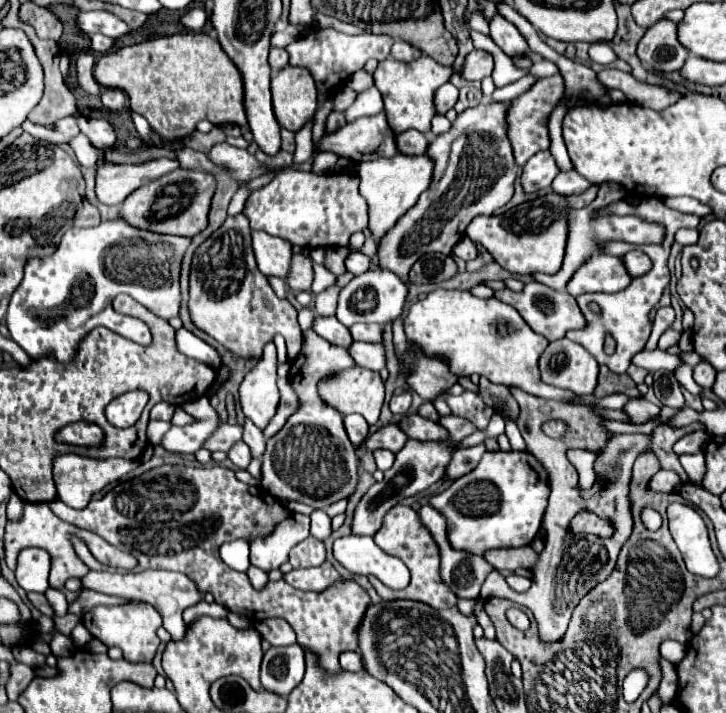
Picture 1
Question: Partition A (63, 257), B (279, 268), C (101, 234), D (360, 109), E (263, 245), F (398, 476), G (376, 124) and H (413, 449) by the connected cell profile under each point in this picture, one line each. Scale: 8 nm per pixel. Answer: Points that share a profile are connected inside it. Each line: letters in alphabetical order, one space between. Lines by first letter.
A C
B E
D
F H
G

